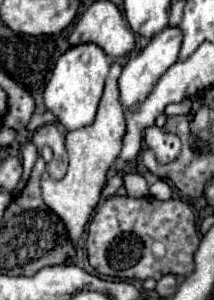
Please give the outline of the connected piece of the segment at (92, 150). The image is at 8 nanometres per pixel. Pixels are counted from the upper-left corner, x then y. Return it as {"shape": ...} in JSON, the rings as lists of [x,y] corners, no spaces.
{"shape":[[[115,61],[111,65],[111,71],[109,71],[109,77],[105,83],[105,93],[101,97],[93,125],[67,133],[67,139],[65,139],[67,153],[69,153],[67,175],[61,181],[41,181],[45,203],[63,219],[73,243],[77,243],[79,235],[85,229],[85,223],[89,221],[89,215],[97,207],[97,203],[101,199],[101,189],[105,185],[107,171],[121,151],[121,139],[125,133],[123,105],[119,101],[119,87],[117,87],[117,79],[119,79],[121,71],[123,71],[121,63]]]}

